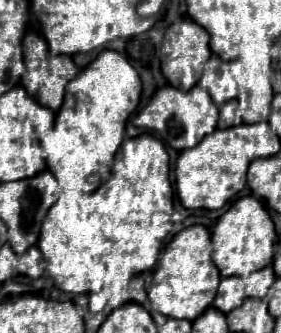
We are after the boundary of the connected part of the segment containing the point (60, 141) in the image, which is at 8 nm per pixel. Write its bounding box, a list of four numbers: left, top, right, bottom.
[41,51,141,195]

